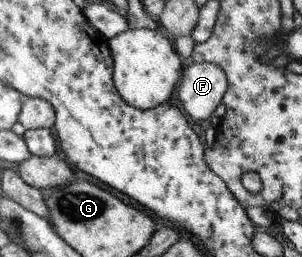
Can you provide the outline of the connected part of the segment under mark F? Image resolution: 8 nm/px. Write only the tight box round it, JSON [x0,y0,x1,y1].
[179,61,227,121]

